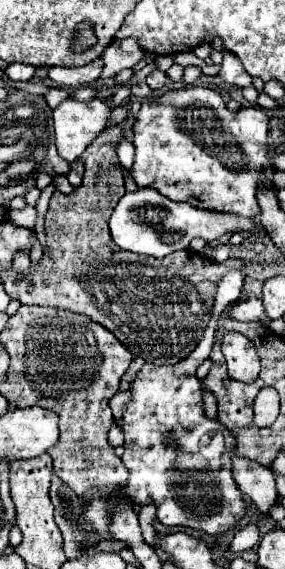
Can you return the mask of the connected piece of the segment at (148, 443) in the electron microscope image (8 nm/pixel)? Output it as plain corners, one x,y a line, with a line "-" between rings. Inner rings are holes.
230,271
222,277
214,301
214,315
210,327
206,327
202,341
186,359
182,359
176,365
146,363
138,377
134,379
132,389
126,393
118,393
114,395
114,399
110,399
116,425
124,431
126,439
122,463
130,473
128,493
138,505
154,501
158,505
156,517
164,525
184,525
206,531
210,535
218,535
230,531
246,511
242,493
230,473
232,467
230,459
236,449
236,437
228,427
224,427
218,421
218,417
216,419
206,417
200,379
196,377
196,369
202,365
202,361
208,359
212,351
218,317
230,303
240,299
242,283
244,275
238,271
-
166,431
174,431
180,451
172,451
162,445
162,435
-
218,433
224,435
226,449
218,457
210,459
202,453
200,439
204,435

